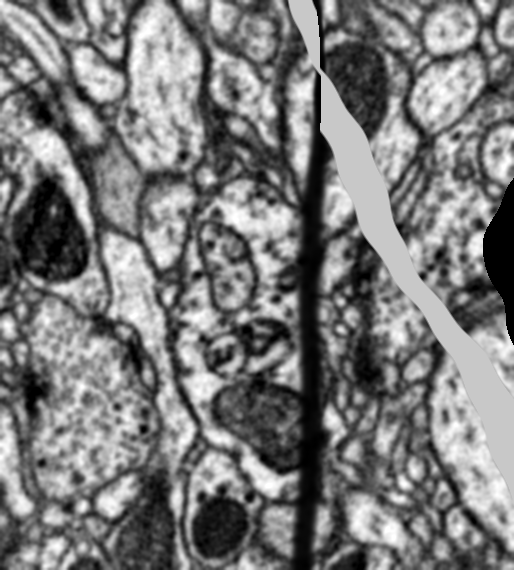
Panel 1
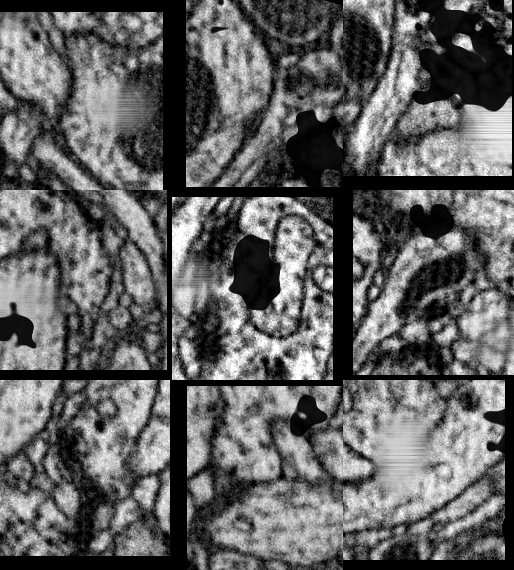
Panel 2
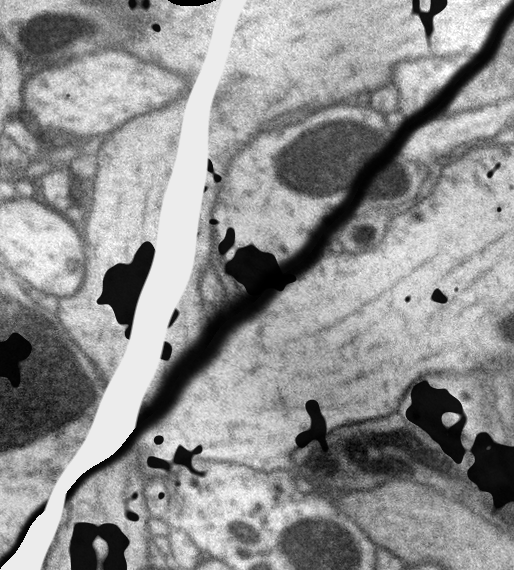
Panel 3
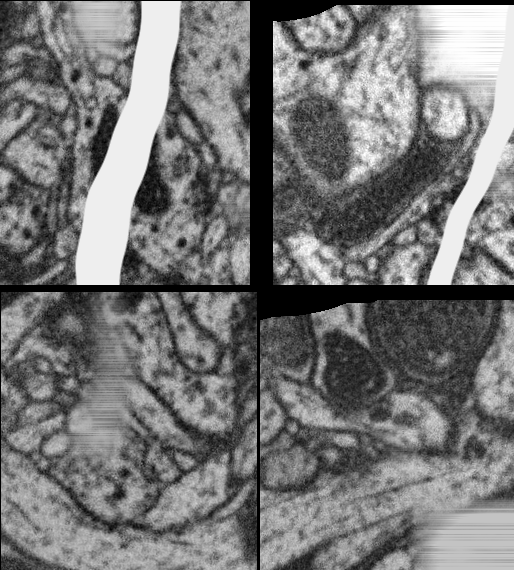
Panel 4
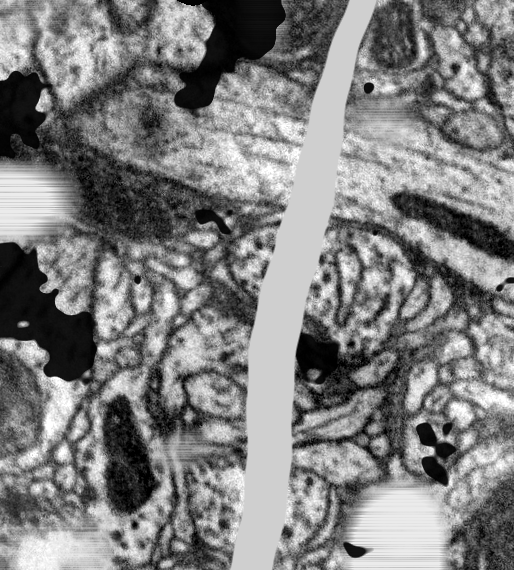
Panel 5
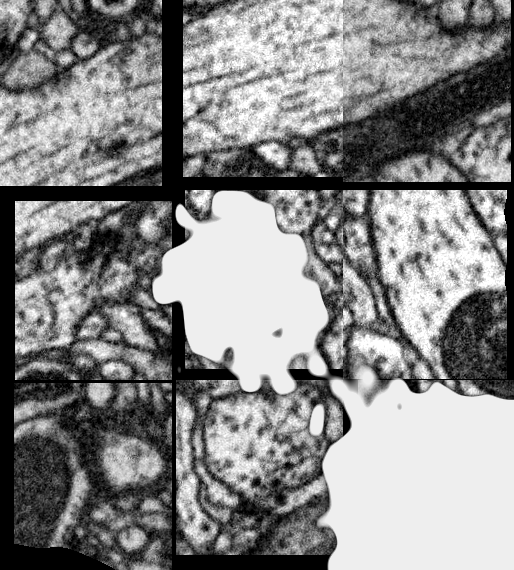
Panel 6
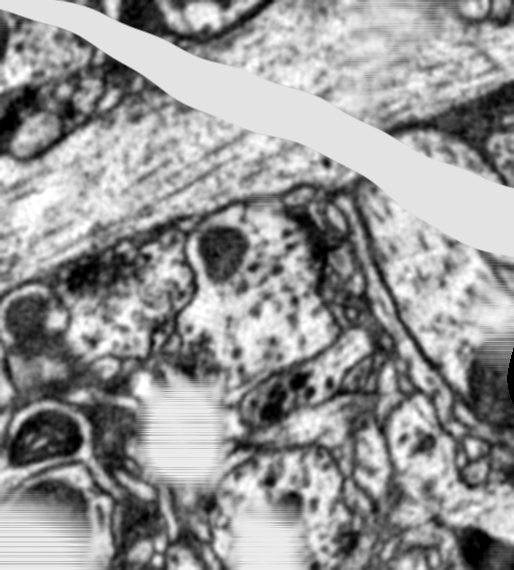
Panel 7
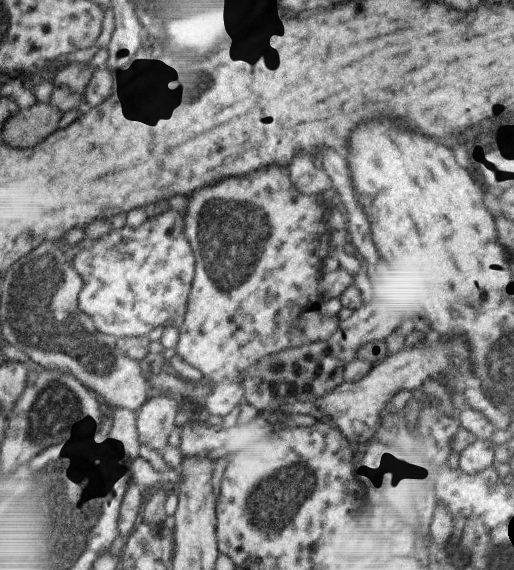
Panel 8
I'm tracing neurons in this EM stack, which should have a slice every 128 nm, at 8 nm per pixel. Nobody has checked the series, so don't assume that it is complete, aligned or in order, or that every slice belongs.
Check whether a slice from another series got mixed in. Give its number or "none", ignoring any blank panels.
3

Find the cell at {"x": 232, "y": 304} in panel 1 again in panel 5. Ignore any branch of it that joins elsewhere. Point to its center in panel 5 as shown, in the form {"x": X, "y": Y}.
{"x": 348, "y": 266}

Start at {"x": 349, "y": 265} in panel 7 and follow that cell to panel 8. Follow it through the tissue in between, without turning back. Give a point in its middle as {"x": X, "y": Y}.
{"x": 309, "y": 180}

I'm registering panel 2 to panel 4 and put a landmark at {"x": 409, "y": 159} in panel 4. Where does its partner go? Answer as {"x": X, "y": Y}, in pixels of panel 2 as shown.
{"x": 72, "y": 148}

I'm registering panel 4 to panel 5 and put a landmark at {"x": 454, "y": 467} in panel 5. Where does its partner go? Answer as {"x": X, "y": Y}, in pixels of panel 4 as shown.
{"x": 85, "y": 505}

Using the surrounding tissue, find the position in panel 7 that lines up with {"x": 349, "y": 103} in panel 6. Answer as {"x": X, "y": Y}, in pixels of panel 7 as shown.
{"x": 376, "y": 117}

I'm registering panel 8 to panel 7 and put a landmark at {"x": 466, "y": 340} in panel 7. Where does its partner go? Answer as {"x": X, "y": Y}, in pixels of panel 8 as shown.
{"x": 472, "y": 324}

